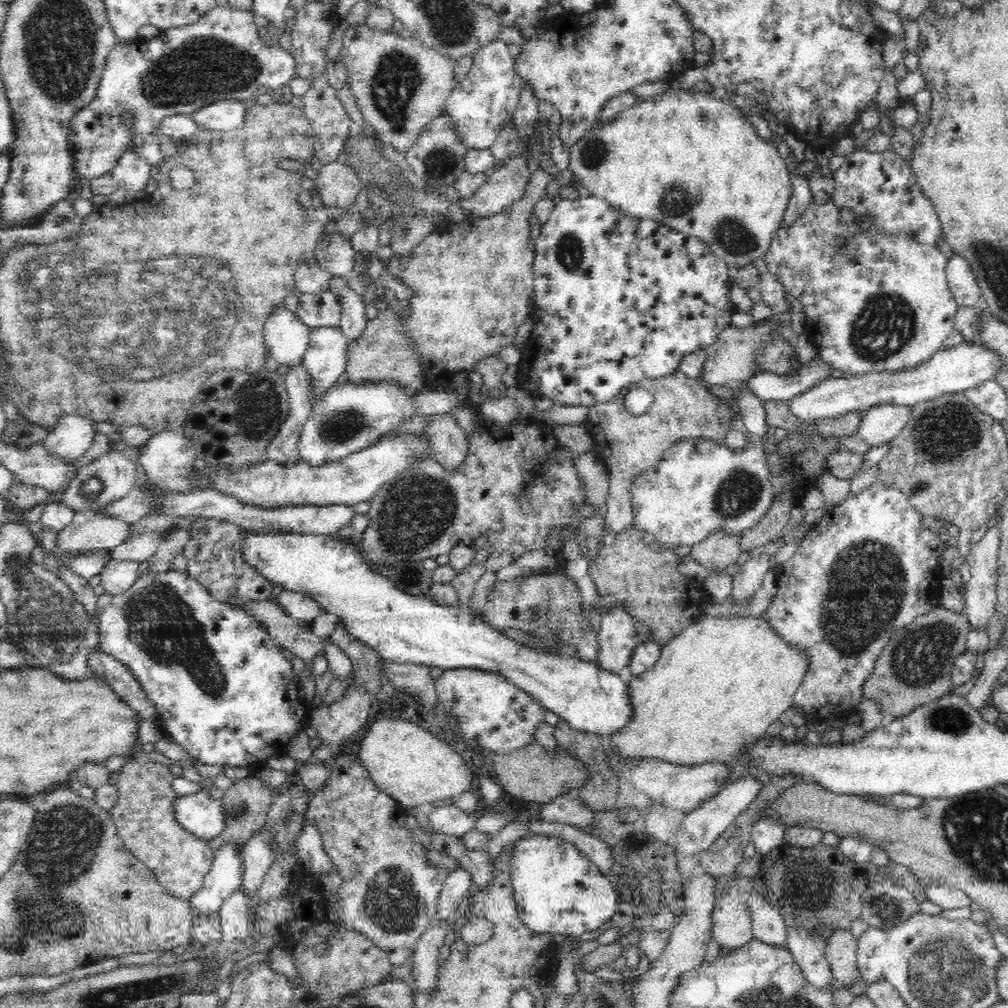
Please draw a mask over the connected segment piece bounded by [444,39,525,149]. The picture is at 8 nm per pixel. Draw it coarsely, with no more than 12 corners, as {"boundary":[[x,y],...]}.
{"boundary":[[492,40],[444,109],[472,149],[491,148],[525,82]]}

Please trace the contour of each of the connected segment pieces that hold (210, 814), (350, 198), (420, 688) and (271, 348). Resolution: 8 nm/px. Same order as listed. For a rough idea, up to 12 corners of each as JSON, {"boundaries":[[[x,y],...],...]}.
{"boundaries":[[[176,795],[172,818],[205,841],[224,826],[221,799]],[[337,161],[313,181],[325,207],[352,207],[362,190],[356,172]],[[389,661],[396,691],[418,694],[426,707],[436,701],[427,665]],[[282,307],[264,327],[268,351],[282,366],[301,362],[310,335]]]}

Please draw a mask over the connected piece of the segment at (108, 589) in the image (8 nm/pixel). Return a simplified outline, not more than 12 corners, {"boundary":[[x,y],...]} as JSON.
{"boundary":[[109,560],[101,572],[105,592],[124,594],[139,579],[139,562]]}

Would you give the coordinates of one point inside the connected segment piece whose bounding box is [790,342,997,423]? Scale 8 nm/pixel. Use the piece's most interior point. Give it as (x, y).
(953, 370)

